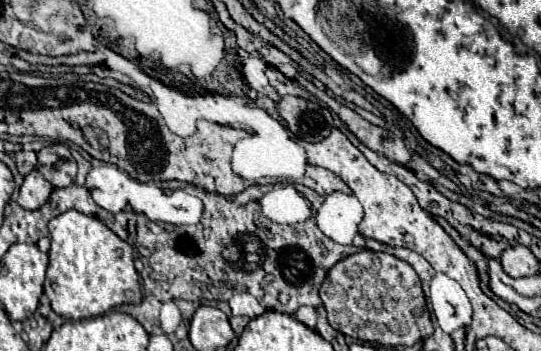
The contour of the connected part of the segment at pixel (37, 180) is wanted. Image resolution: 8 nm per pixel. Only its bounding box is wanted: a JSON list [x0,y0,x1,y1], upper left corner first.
[17,169,53,211]

